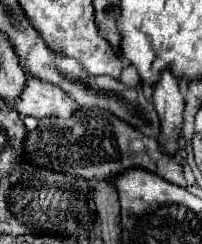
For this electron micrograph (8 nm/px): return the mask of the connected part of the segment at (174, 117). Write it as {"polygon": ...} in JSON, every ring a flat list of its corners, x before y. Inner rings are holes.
{"polygon":[[166,68,160,74,160,80,154,86,154,94,152,94,156,112,160,116,162,122,162,136,160,136,160,144,164,148,166,154,174,154,176,152,176,138,182,132,182,112,184,112,184,98,180,94,178,88,178,80,176,76]]}

